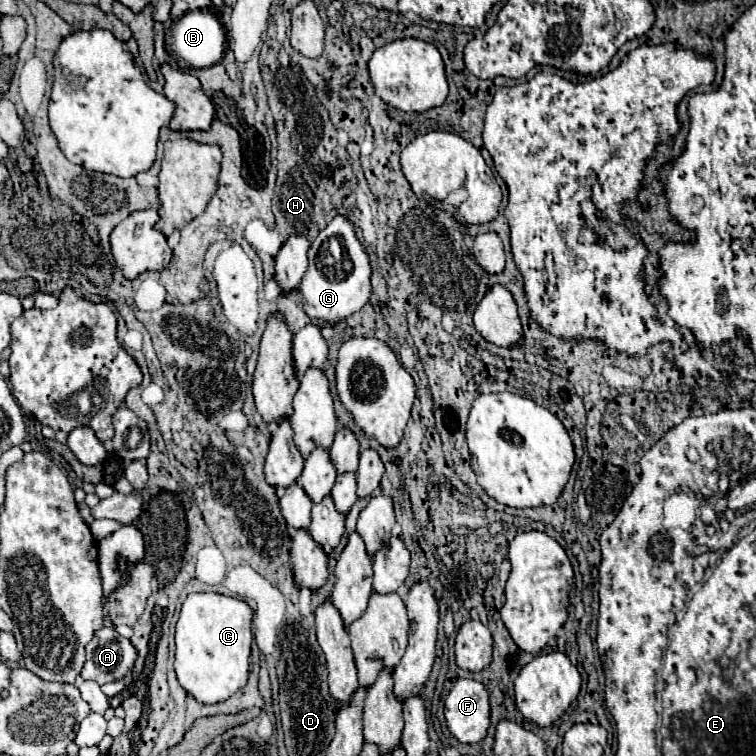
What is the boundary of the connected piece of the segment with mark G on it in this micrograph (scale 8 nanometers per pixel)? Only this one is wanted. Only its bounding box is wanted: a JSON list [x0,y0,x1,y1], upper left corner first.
[299,215,373,323]

